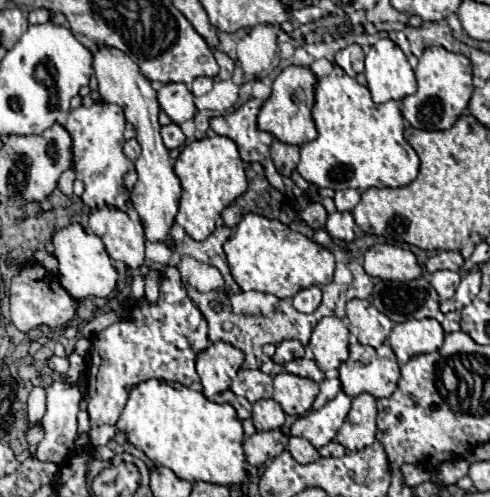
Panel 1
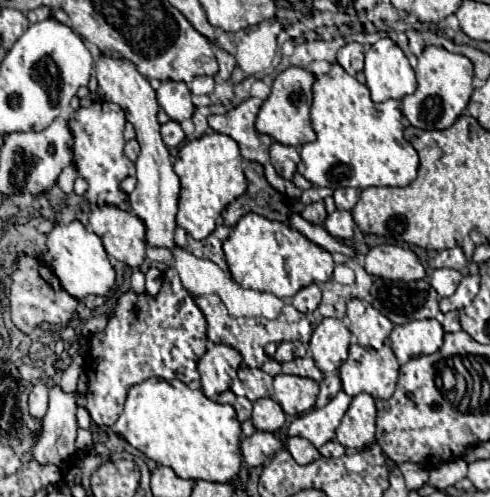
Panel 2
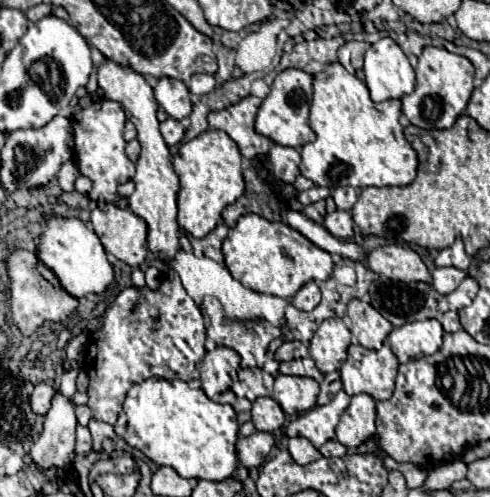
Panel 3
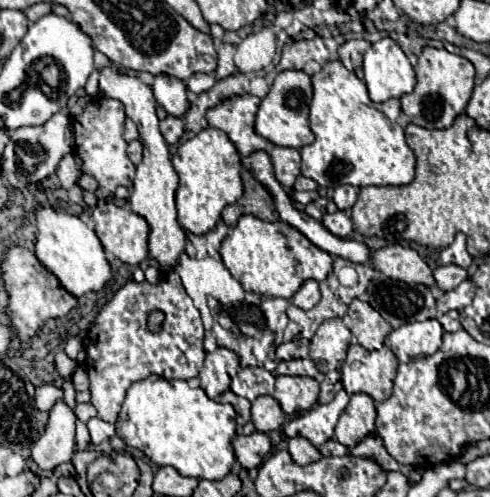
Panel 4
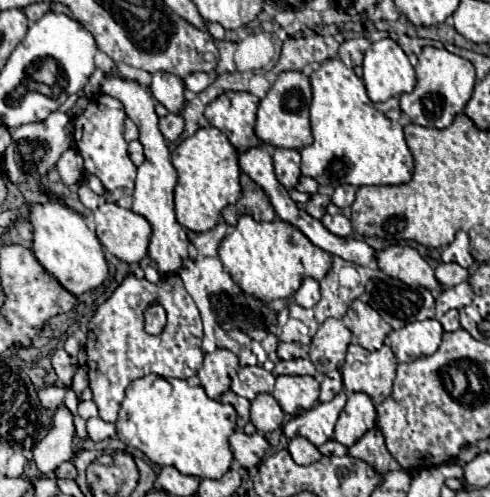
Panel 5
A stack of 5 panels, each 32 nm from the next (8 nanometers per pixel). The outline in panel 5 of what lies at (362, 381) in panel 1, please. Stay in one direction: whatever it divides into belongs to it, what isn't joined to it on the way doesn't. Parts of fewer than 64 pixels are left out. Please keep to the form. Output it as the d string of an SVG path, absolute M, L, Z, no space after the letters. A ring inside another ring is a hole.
M352 344L342 366L344 388L352 392L366 392L374 404L380 404L392 394L396 366L398 360L388 346L368 352L358 344Z

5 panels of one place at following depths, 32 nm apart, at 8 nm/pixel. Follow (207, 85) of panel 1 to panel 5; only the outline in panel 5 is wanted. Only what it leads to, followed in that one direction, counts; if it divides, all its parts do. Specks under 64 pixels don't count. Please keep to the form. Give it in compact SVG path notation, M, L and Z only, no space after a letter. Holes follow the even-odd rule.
M194 72L184 80L186 88L192 92L204 92L204 88L208 88L208 84L212 84L212 78L206 72Z

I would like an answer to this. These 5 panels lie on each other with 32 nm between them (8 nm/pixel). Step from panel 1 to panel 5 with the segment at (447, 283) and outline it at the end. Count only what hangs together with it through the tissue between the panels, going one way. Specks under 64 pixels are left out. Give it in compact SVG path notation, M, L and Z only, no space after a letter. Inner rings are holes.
M438 264L436 278L442 288L454 288L456 284L468 280L468 270L458 264Z

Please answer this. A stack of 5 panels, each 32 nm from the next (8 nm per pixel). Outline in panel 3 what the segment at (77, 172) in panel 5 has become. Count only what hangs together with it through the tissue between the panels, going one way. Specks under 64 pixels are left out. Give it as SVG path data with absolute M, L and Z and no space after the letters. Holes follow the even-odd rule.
M74 160L66 162L66 164L60 168L60 172L58 172L60 188L62 188L64 192L72 192L72 190L74 190L74 180L76 180L78 176L80 176L80 172L78 172L78 168L76 168Z

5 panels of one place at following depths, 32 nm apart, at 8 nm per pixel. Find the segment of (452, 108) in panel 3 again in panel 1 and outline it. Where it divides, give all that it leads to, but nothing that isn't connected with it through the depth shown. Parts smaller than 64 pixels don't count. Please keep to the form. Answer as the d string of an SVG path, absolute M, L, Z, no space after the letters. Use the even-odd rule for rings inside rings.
M426 48L416 66L418 90L414 96L402 100L402 116L420 130L446 130L466 110L472 96L472 66L466 56L448 52L444 48Z

